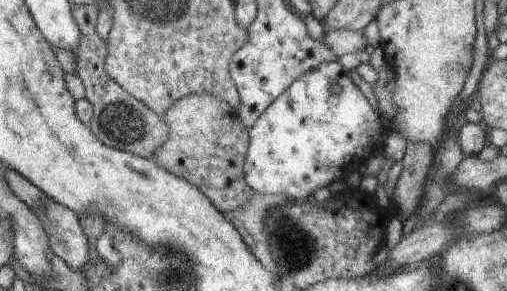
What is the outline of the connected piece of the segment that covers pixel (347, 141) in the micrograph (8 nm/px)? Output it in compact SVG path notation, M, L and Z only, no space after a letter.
M338 61L320 64L318 68L302 74L278 96L249 130L244 181L259 198L282 194L289 199L309 199L316 190L329 187L336 180L347 182L351 173L368 163L371 153L383 152L384 141L392 130L395 130L392 122L380 118Z

